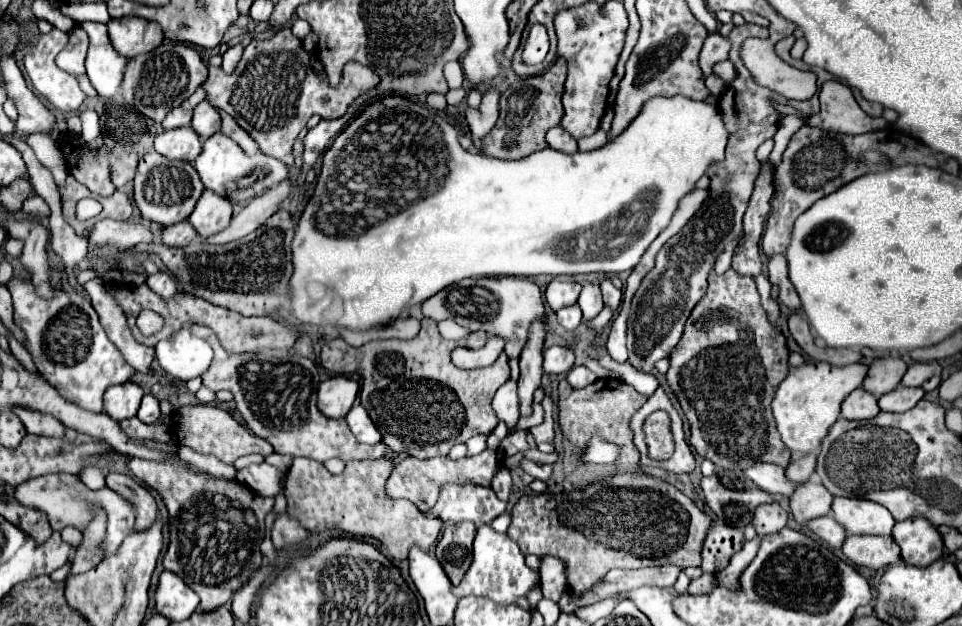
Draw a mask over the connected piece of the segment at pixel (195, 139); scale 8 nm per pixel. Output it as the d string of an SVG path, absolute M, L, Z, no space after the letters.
M191 127L163 131L155 137L155 151L167 159L181 159L193 163L201 153L201 139Z

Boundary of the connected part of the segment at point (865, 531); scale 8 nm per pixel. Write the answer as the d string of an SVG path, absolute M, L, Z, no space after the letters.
M835 497L833 499L833 517L839 525L845 527L849 535L891 535L891 529L895 525L895 519L891 513L873 501L867 499L847 499L847 497Z

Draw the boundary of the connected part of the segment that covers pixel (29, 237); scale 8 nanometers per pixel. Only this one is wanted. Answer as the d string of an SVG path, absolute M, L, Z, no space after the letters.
M13 221L7 223L7 231L11 237L23 241L23 253L19 255L19 261L31 275L31 283L35 285L35 293L39 297L47 299L55 295L55 289L51 285L51 269L47 265L47 241L49 231L39 221Z

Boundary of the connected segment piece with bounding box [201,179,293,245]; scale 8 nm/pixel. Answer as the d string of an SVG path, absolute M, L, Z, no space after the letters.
M285 179L281 183L277 183L275 187L267 189L263 195L255 197L239 215L235 215L231 219L231 225L209 237L209 239L201 239L203 243L229 243L229 241L235 241L235 239L241 239L245 237L247 233L253 233L255 229L259 229L259 225L263 225L273 213L277 213L277 209L281 207L281 203L289 197L291 193L291 181Z

